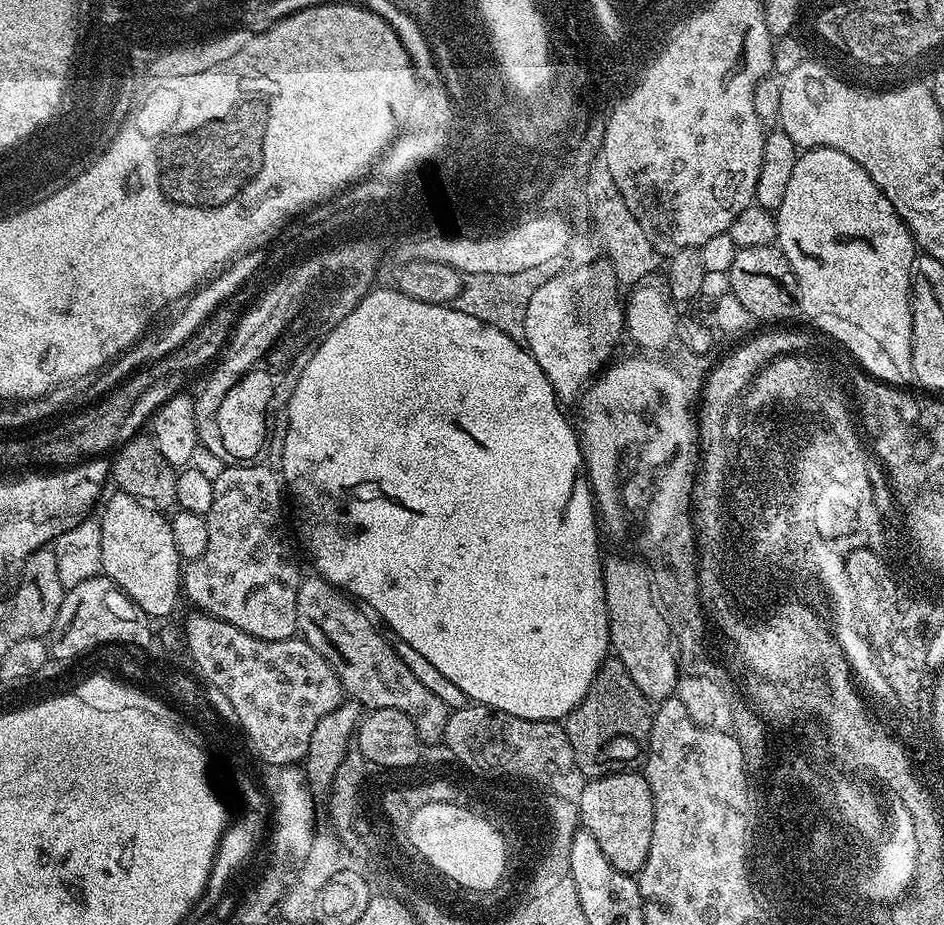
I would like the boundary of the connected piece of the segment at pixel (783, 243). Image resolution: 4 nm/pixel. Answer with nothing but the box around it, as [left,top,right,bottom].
[774,148,918,386]

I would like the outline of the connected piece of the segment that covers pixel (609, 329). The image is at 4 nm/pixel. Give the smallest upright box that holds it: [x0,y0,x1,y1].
[527,265,625,405]

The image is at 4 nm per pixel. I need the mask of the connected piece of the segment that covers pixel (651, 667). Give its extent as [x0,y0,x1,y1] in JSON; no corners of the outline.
[608,560,681,702]

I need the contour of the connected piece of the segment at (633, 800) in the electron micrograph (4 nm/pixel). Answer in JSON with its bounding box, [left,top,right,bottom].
[578,770,654,873]

